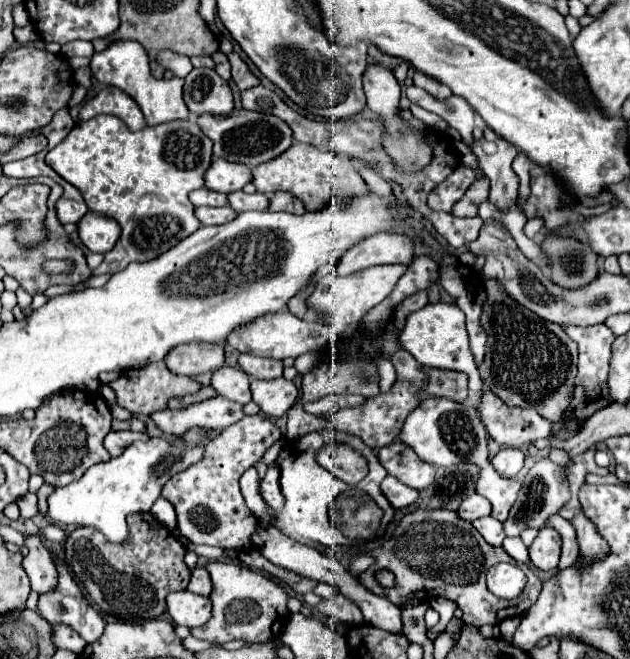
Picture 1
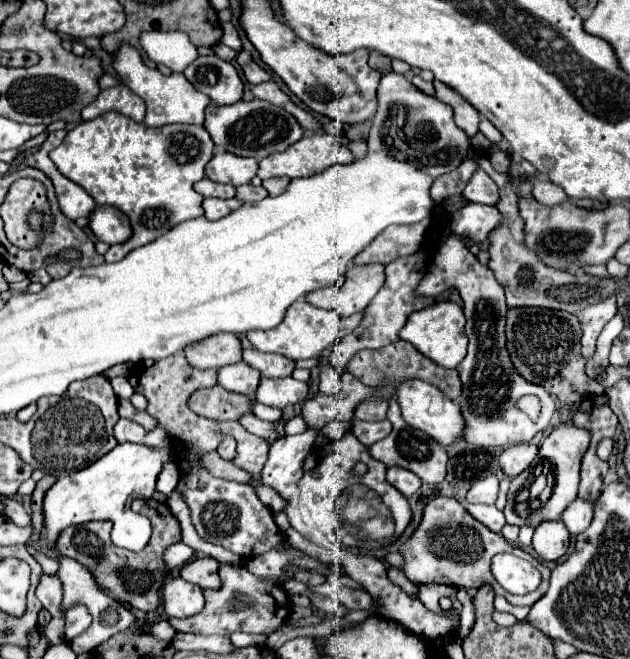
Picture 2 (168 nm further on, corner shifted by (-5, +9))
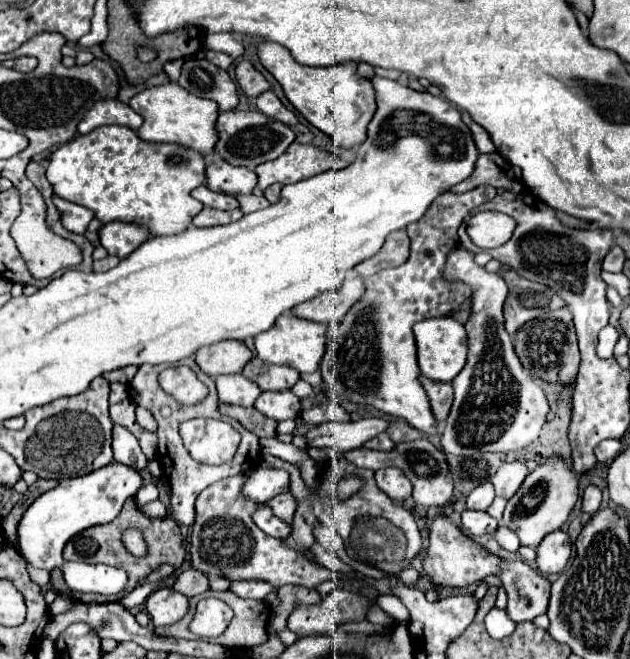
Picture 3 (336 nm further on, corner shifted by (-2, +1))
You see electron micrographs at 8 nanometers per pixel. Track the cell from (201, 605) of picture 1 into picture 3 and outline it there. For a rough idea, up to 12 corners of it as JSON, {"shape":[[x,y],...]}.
{"shape":[[167,586],[151,592],[145,612],[155,626],[181,620],[189,608]]}

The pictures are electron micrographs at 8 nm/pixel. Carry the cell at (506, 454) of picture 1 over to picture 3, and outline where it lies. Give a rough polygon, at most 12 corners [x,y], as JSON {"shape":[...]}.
{"shape":[[523,462],[503,464],[491,478],[495,494],[509,500],[529,470]]}

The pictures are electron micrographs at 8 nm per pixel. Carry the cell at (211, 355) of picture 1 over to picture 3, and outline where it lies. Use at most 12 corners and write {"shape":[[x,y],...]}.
{"shape":[[225,340],[195,354],[211,378],[237,374],[253,358],[239,340]]}

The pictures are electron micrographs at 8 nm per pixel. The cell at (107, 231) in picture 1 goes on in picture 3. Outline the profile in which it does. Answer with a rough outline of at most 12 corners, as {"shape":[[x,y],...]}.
{"shape":[[109,222],[99,240],[111,256],[127,258],[149,228]]}

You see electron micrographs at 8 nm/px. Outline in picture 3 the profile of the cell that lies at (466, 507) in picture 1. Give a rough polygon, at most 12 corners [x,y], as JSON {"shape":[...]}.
{"shape":[[485,482],[467,496],[467,508],[487,510],[495,498],[493,484]]}

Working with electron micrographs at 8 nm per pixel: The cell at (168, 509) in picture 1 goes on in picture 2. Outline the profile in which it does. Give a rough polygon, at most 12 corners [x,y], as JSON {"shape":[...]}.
{"shape":[[174,462],[162,468],[156,490],[168,498],[180,474]]}

